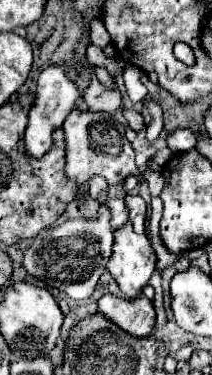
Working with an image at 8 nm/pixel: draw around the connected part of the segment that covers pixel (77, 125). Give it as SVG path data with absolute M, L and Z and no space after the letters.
M73 109L63 123L65 141L67 141L67 165L65 171L79 183L79 199L87 199L89 179L101 175L107 183L121 183L125 177L139 173L135 165L135 153L131 143L125 137L125 125L117 121L111 113L91 113L89 109Z

